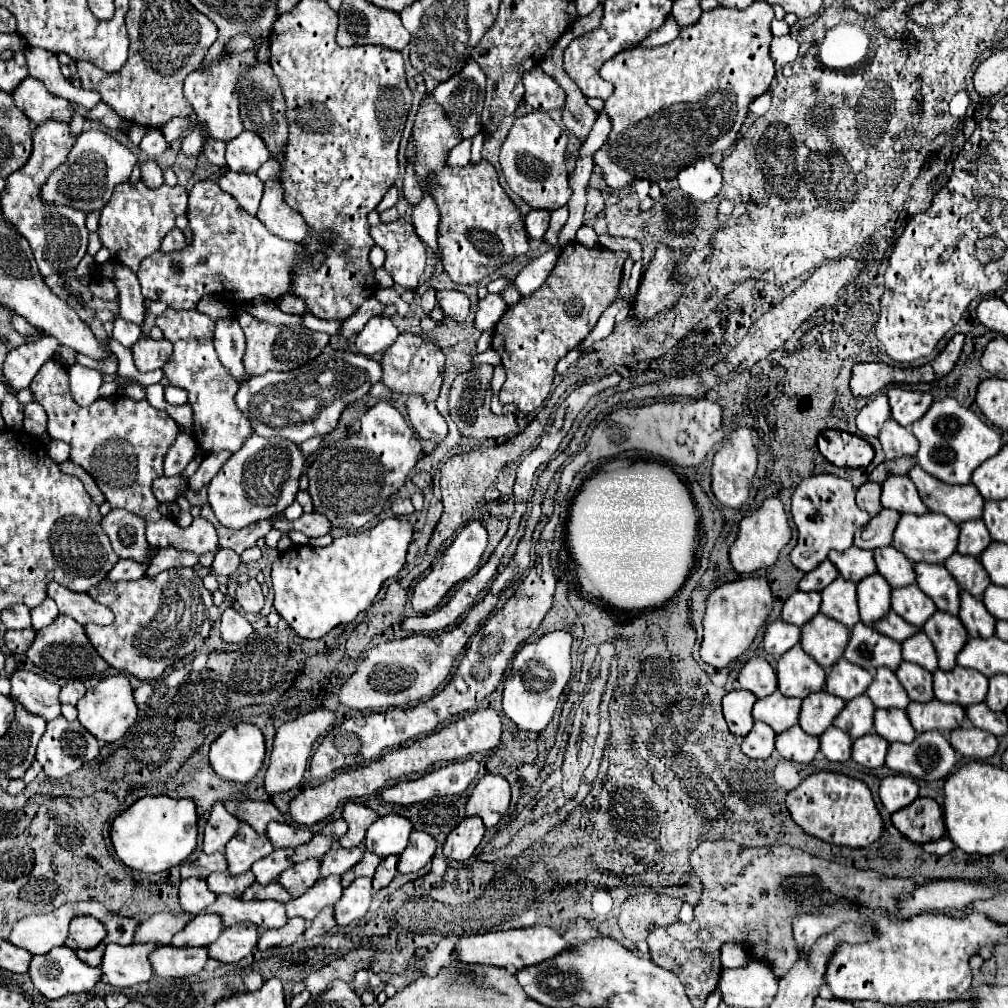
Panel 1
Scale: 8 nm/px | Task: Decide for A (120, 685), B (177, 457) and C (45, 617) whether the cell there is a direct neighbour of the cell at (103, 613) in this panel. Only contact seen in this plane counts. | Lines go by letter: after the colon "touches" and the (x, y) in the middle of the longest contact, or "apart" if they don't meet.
A: apart
B: apart
C: touches (55, 603)

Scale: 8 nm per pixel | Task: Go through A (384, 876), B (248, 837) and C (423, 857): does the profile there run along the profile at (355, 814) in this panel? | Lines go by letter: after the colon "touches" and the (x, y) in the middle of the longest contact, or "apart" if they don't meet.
A: apart
B: apart
C: apart

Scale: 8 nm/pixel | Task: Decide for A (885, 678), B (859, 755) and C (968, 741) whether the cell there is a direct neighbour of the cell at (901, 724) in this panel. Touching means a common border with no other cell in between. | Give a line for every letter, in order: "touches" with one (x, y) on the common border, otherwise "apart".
A: touches (891, 708)
B: touches (882, 737)
C: apart

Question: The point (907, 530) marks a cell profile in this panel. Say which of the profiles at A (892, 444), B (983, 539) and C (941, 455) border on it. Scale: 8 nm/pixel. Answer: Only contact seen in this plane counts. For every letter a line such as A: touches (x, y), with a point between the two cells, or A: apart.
A: apart
B: touches (958, 538)
C: apart

